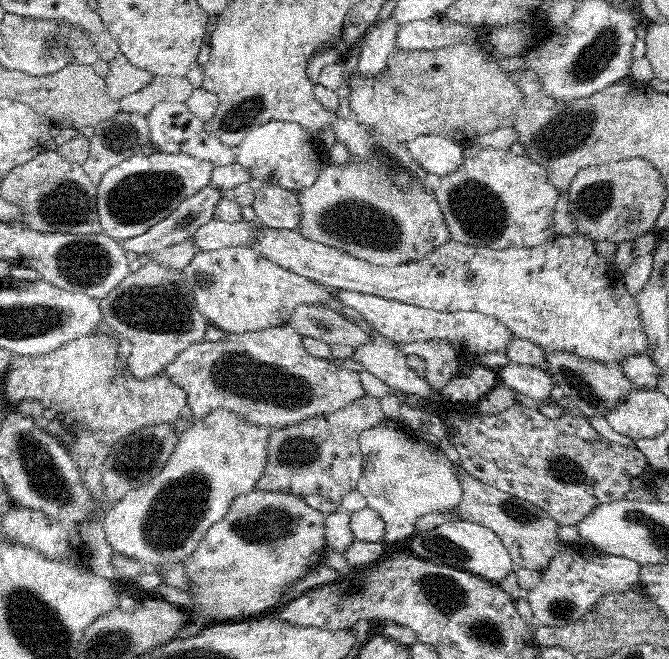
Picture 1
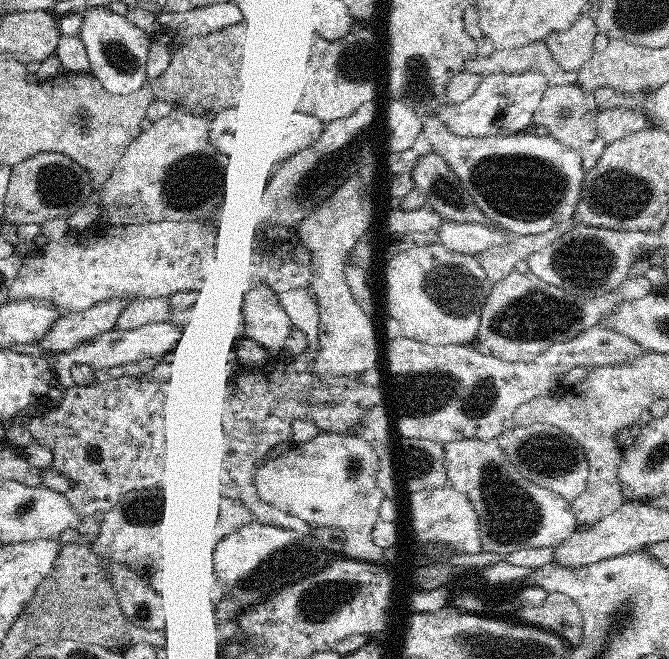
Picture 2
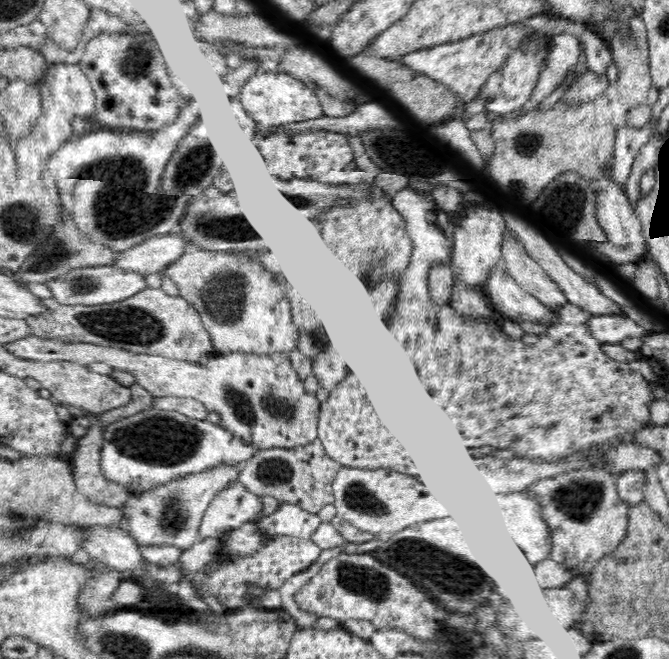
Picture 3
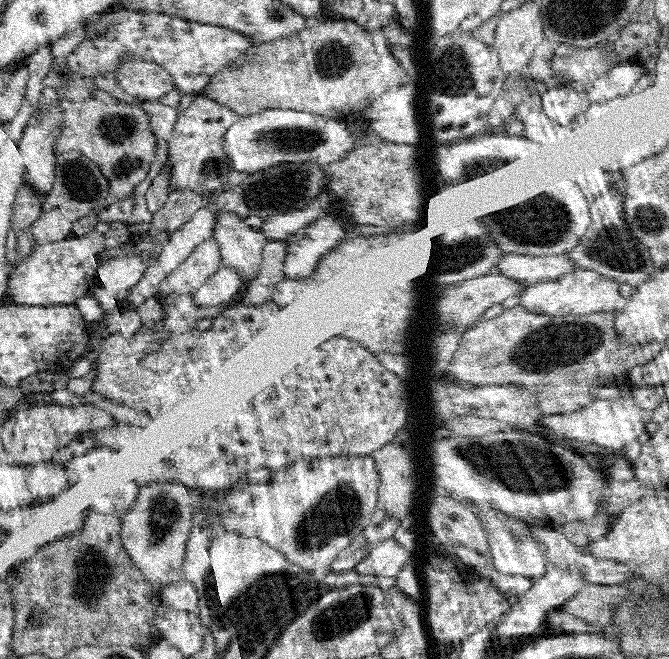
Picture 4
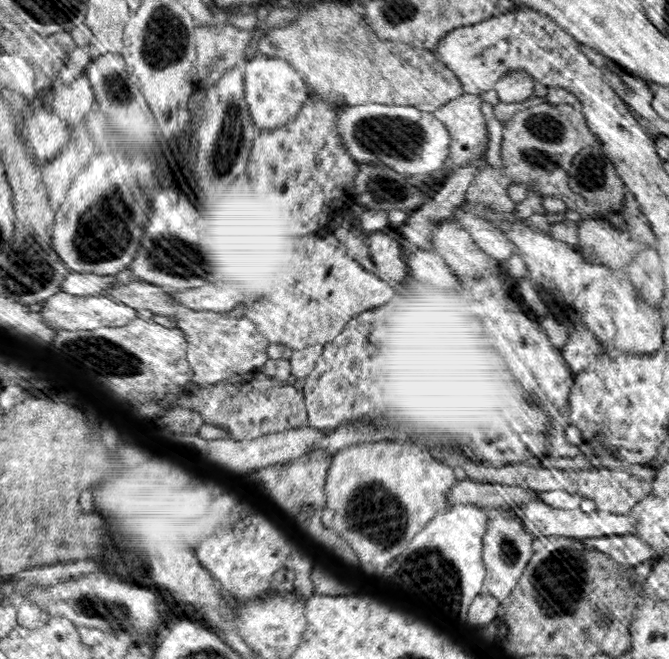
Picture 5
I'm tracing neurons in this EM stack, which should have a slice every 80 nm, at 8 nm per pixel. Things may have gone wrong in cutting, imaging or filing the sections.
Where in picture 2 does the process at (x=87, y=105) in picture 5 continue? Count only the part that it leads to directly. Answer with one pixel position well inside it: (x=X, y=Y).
(x=613, y=123)

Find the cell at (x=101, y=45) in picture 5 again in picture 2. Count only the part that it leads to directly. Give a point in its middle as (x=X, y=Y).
(x=571, y=49)

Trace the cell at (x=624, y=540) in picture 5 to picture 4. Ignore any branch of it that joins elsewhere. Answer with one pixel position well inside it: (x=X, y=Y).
(x=2, y=530)

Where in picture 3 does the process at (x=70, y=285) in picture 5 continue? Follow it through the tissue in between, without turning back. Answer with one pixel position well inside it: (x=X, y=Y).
(x=152, y=256)

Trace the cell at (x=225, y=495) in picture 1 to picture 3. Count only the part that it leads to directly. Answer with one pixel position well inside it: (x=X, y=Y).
(x=170, y=515)

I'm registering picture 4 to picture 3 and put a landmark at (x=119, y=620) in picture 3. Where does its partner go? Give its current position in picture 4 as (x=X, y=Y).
(x=556, y=650)

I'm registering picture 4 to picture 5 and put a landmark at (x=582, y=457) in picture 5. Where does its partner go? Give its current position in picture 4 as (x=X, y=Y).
(x=72, y=389)

